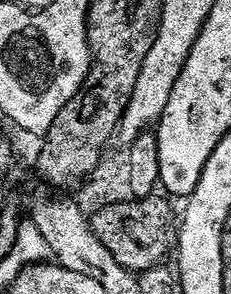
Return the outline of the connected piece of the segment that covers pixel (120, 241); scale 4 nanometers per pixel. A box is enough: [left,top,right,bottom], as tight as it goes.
[89,196,179,272]

